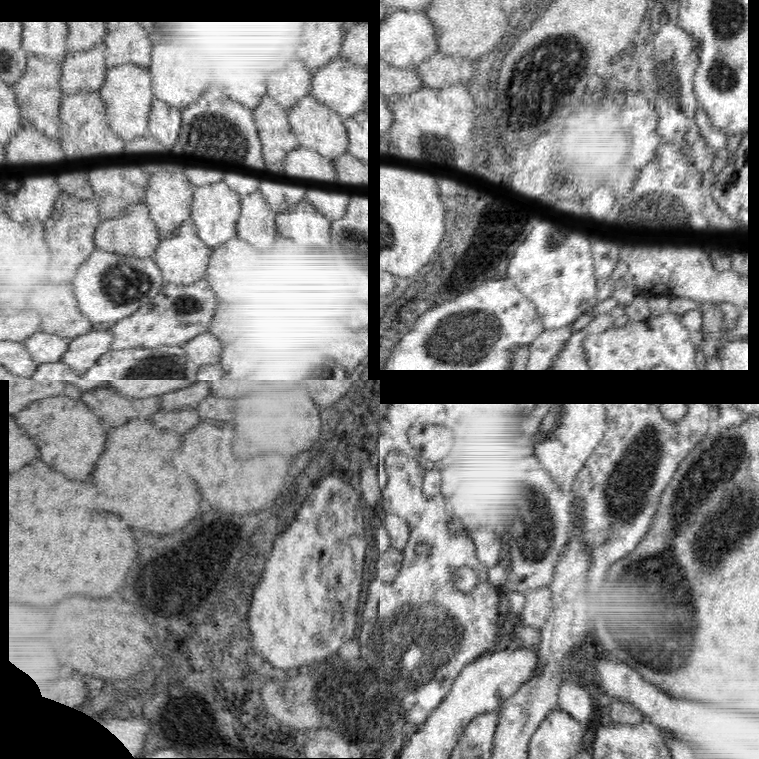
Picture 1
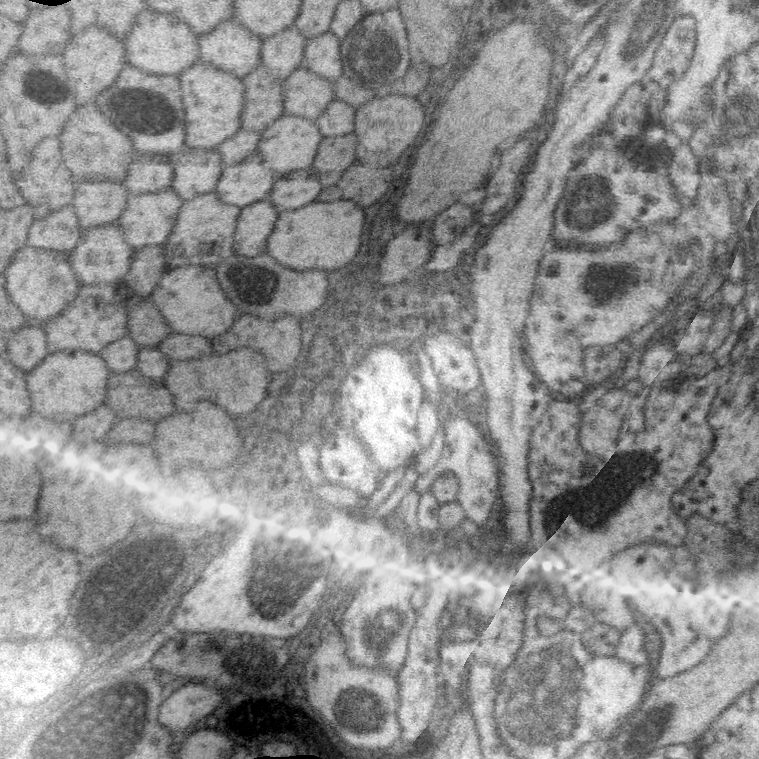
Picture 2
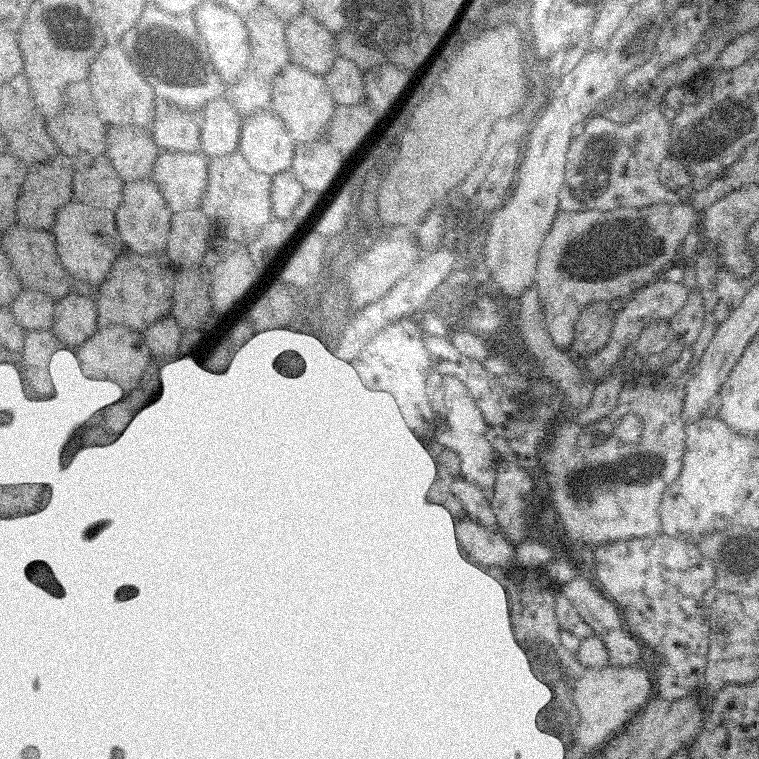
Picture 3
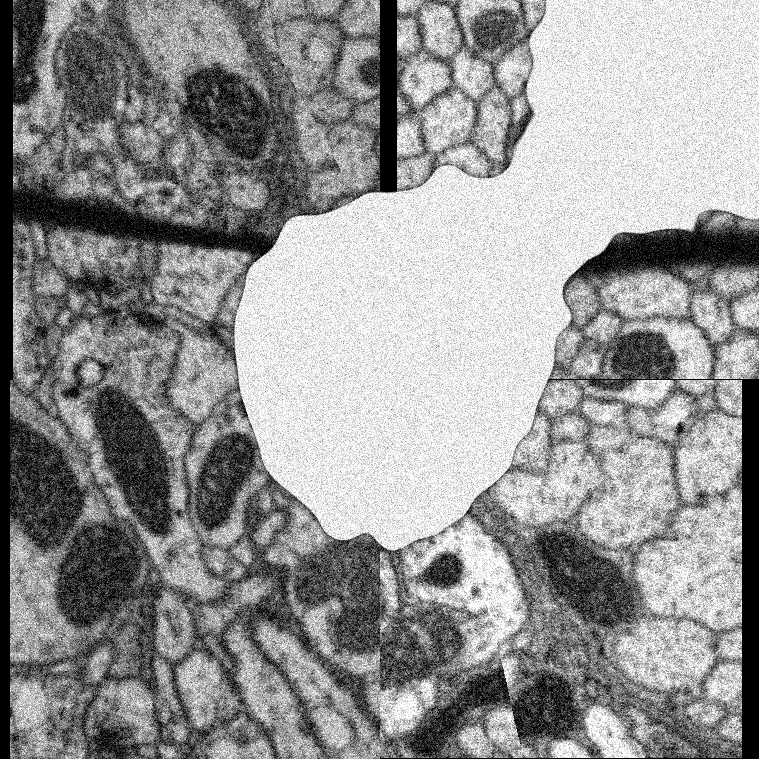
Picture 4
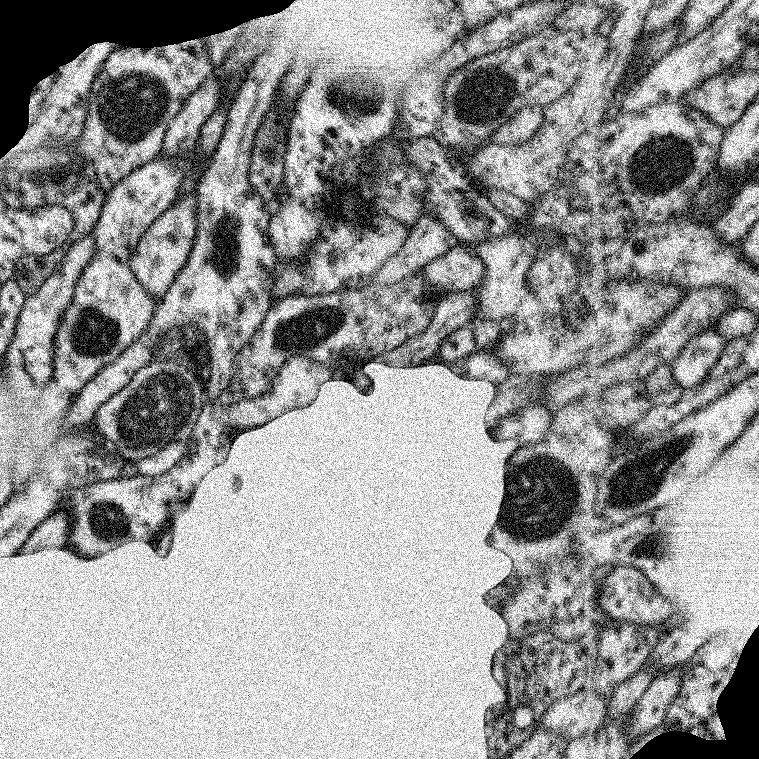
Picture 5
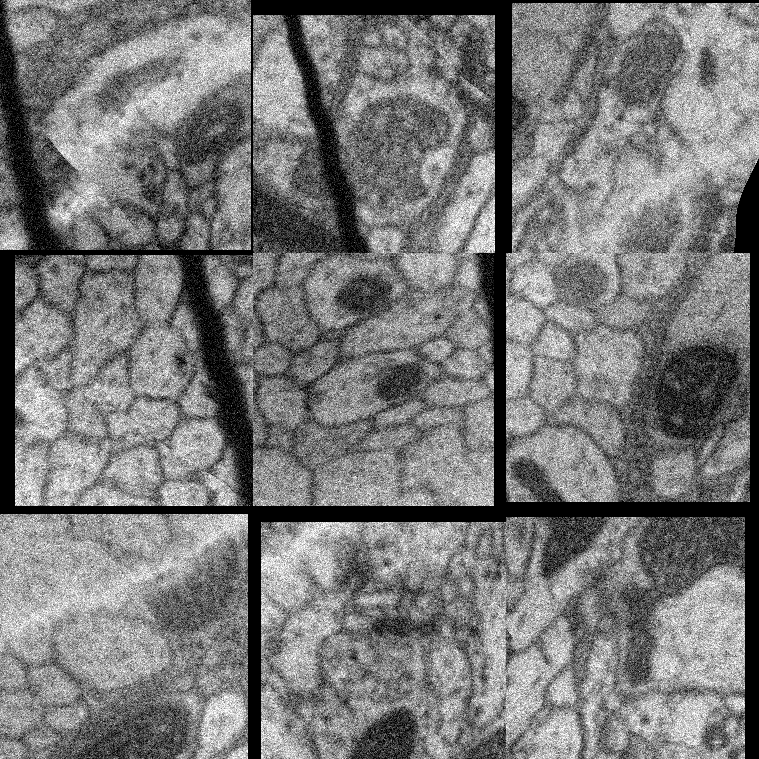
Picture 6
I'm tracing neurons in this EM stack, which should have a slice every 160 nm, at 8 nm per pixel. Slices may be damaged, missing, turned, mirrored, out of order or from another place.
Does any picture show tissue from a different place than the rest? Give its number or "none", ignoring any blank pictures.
5

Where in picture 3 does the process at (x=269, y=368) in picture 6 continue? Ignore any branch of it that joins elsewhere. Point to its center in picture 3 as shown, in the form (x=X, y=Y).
(x=34, y=310)

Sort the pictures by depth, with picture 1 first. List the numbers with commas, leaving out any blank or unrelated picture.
1, 4, 6, 2, 3

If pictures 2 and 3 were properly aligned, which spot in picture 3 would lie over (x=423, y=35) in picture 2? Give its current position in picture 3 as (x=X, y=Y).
(x=446, y=9)

